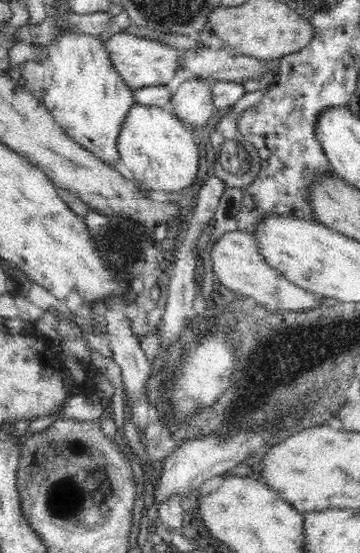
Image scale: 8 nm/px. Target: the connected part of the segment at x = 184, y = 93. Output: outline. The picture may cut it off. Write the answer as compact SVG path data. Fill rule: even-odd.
M194 77L180 84L176 93L172 94L168 105L174 115L187 126L197 126L202 130L210 116L218 114L211 94L211 82Z

